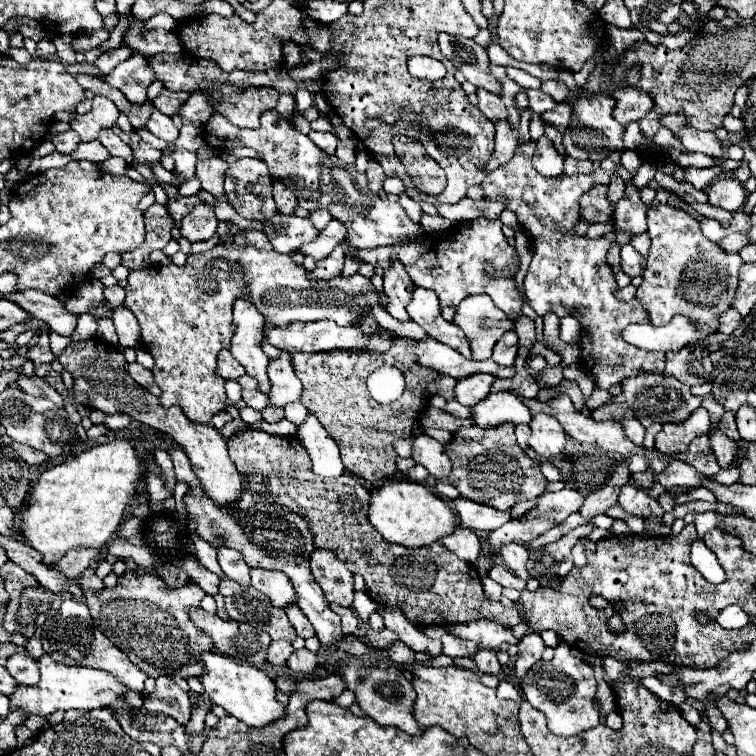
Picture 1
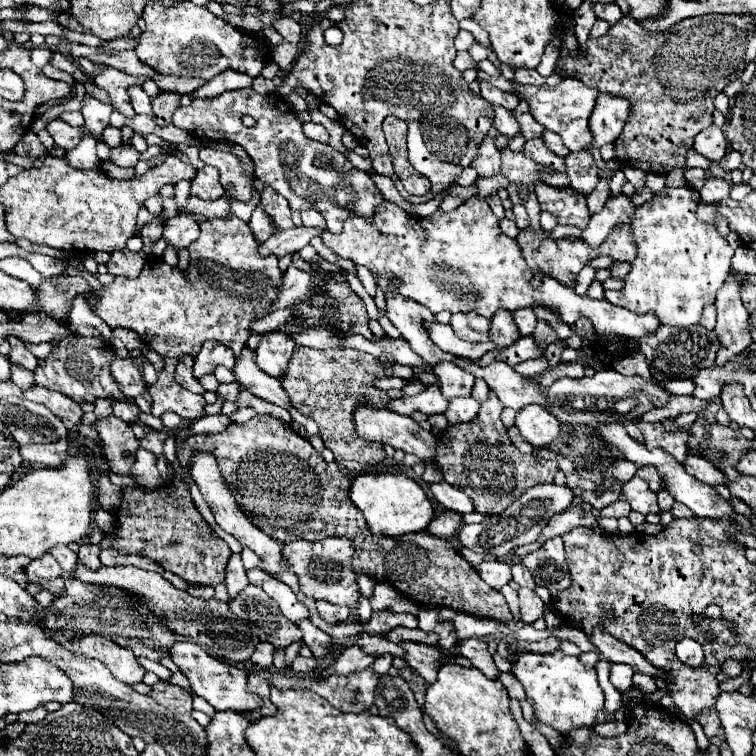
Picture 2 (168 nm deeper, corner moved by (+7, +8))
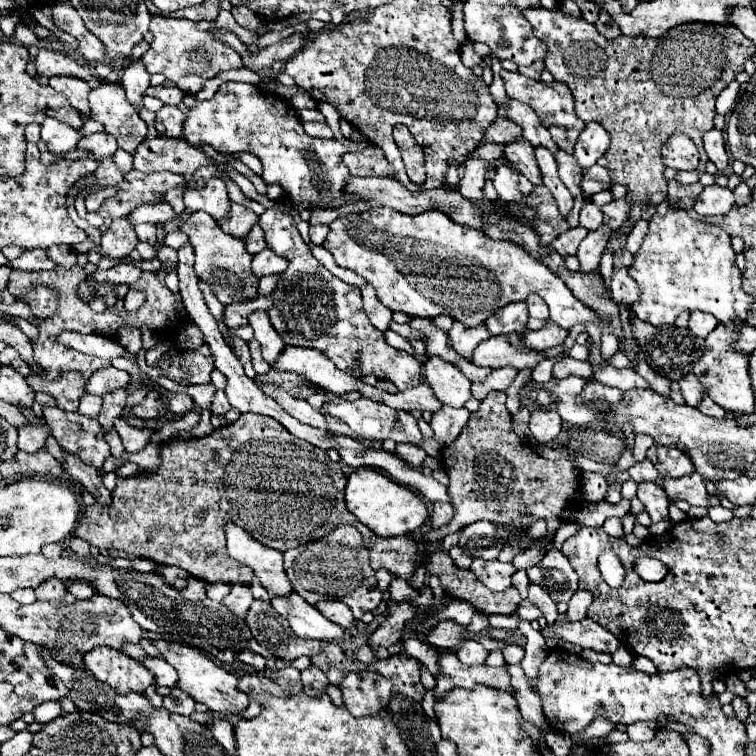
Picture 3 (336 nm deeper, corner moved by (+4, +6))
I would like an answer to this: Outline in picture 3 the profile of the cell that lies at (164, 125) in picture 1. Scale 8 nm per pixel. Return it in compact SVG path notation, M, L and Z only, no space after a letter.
M133 60L121 74L121 86L125 88L125 96L133 106L139 106L143 100L143 92L149 88L149 72L145 70L141 60Z

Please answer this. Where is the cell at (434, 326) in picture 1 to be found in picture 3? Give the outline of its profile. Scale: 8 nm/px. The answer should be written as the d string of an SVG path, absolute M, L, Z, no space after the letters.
M507 334L507 336L491 336L487 342L481 342L475 348L473 364L489 368L513 366L517 370L523 368L533 370L545 358L547 358L545 352L527 350L527 346L523 346L523 334Z

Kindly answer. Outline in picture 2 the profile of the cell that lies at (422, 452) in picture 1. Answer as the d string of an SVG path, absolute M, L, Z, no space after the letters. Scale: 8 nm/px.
M360 406L354 412L356 430L364 440L374 440L390 444L396 450L414 454L420 460L428 462L436 456L436 436L426 432L410 416L400 416L392 410L372 410Z

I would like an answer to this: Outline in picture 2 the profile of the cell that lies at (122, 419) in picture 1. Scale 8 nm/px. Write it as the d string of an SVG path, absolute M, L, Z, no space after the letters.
M114 402L114 416L132 424L138 418L138 406L134 402Z

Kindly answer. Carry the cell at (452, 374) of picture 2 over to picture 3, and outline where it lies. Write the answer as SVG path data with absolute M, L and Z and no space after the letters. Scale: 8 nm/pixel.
M439 356L427 358L423 366L427 384L433 388L441 404L461 408L471 398L471 382L457 366L443 362Z

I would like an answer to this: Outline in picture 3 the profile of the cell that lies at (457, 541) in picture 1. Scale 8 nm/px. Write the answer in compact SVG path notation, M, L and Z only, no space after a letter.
M433 502L431 504L431 526L441 528L453 518L453 506L449 502Z

